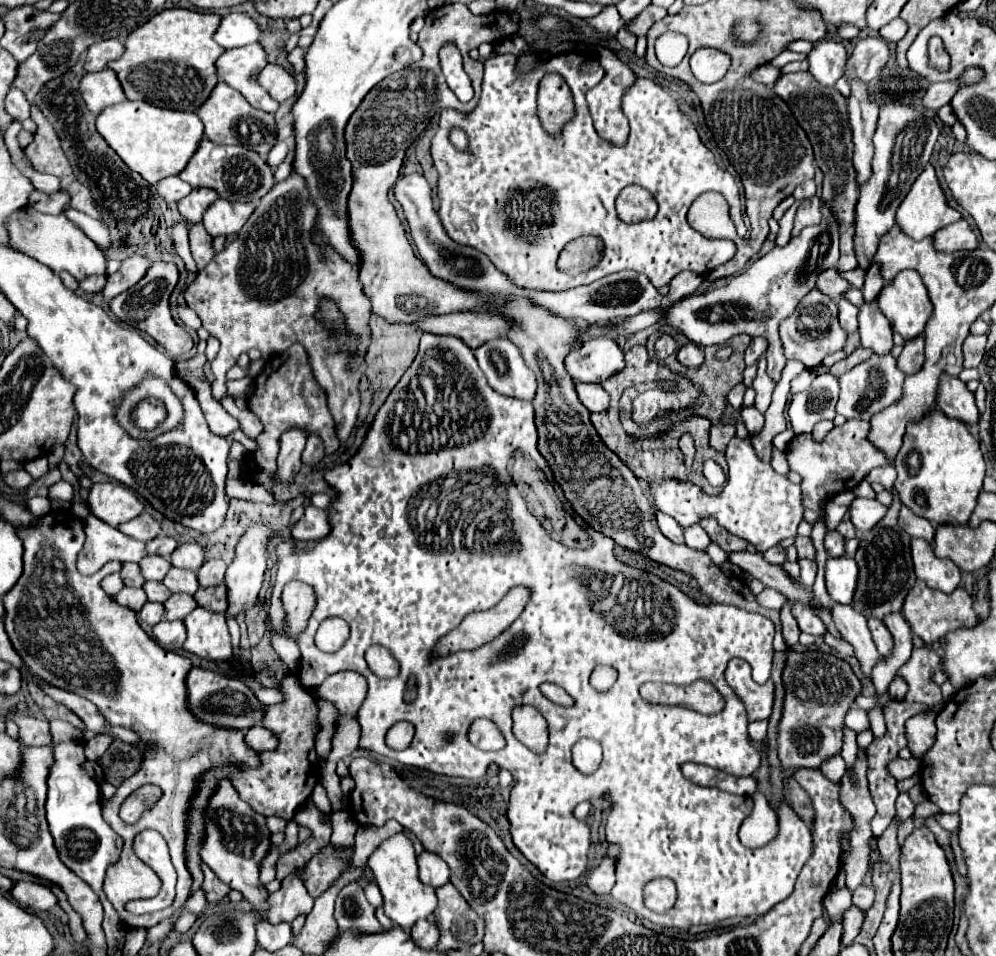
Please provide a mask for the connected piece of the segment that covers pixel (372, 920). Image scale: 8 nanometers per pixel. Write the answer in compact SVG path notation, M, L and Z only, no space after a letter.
M348 883L336 897L334 919L340 929L358 929L364 933L382 931L374 907L366 901L360 883Z

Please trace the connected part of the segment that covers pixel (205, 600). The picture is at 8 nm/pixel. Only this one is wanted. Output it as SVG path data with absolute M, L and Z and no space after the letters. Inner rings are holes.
M218 585L218 587L208 587L208 589L198 589L198 593L194 595L196 603L202 605L208 611L214 613L224 613L226 611L226 587Z

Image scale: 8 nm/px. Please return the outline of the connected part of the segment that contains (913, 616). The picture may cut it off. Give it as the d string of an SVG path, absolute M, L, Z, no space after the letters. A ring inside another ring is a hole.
M916 581L914 589L910 589L910 593L906 595L906 601L904 601L904 617L910 621L910 627L912 631L924 639L924 643L938 643L940 639L946 637L946 633L950 631L956 631L960 627L974 627L980 623L978 615L974 613L972 609L972 595L966 593L964 589L956 589L952 595L946 595L942 591L934 591L930 589L924 581Z

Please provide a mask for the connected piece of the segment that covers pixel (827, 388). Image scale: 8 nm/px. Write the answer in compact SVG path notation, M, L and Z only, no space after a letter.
M818 375L806 391L792 397L788 413L794 433L812 433L818 421L832 421L836 417L836 403L838 379L832 375Z

